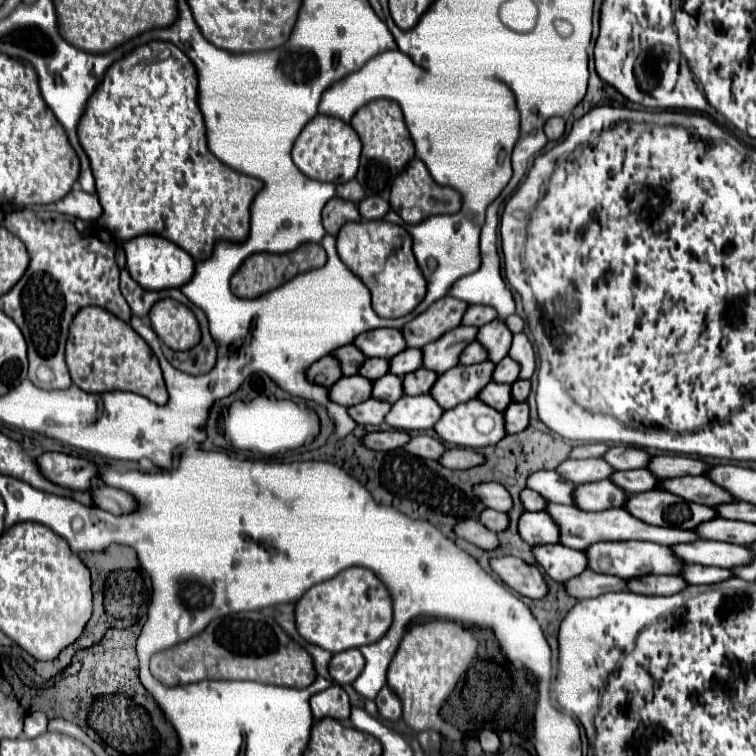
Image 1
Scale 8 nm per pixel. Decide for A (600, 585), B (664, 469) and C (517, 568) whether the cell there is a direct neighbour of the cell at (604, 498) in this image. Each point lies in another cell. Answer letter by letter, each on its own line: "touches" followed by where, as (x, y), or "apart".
A: apart
B: apart
C: apart

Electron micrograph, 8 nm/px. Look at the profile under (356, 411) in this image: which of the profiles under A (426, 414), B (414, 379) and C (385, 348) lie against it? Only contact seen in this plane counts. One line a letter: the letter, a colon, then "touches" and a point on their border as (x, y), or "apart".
A: touches (387, 412)
B: apart
C: apart

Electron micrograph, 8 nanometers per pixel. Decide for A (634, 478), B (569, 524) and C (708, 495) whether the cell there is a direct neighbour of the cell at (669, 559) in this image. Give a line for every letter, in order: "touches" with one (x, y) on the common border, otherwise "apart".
A: apart
B: touches (629, 540)
C: apart

